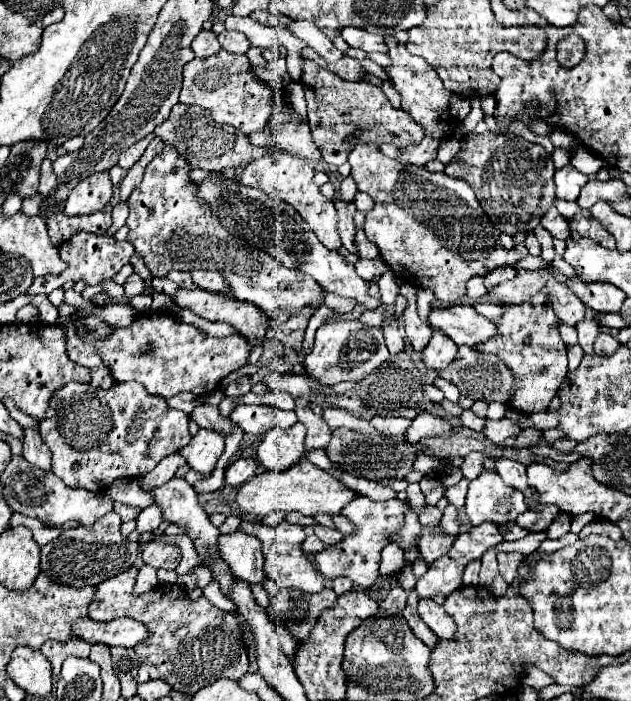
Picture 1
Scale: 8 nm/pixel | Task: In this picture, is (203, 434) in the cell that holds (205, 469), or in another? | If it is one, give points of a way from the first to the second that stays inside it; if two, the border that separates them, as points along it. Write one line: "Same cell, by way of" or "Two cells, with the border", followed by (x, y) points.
Same cell, by way of (194, 457)

